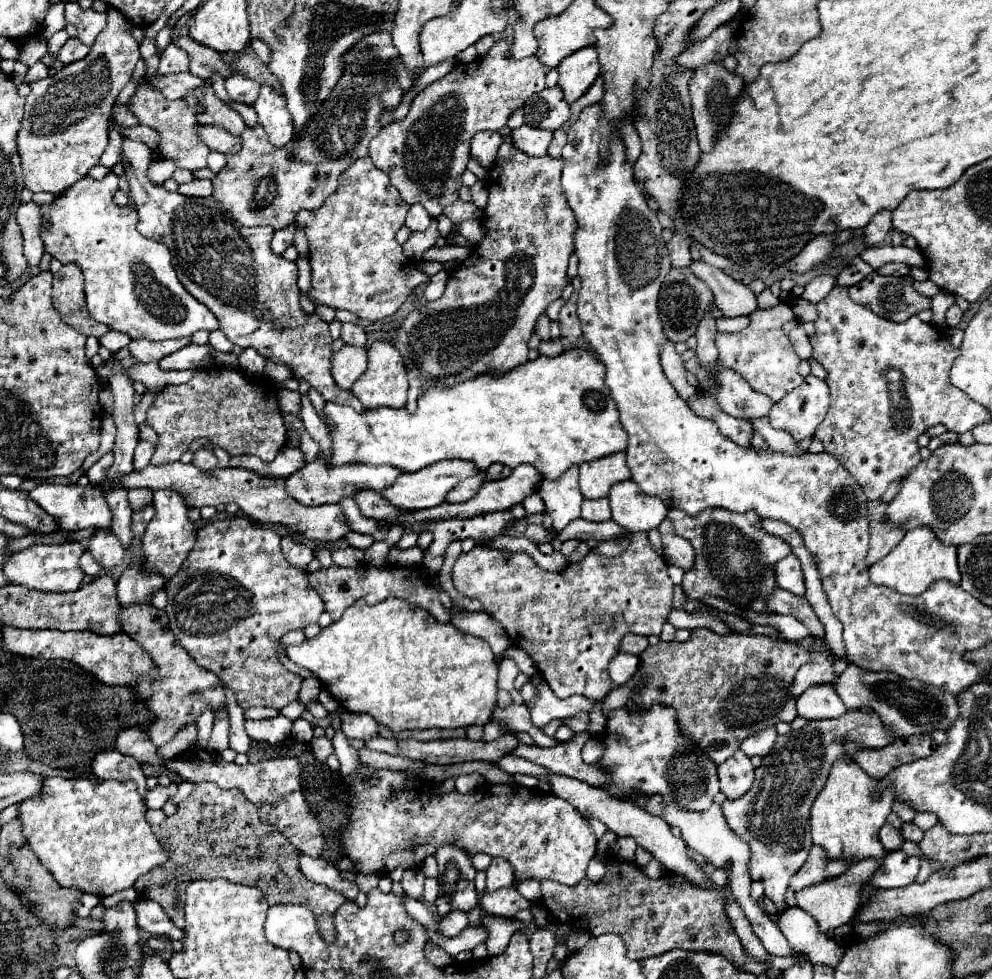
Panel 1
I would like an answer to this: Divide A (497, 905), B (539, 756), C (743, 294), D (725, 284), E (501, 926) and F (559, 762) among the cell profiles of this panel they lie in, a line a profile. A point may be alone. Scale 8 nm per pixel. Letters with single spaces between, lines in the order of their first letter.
A
B F
C D
E

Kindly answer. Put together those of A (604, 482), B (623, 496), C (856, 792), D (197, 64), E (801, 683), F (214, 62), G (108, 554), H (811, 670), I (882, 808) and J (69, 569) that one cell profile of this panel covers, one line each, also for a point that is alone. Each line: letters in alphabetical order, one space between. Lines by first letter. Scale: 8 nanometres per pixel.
A
B
C I
D F
E H
G
J

